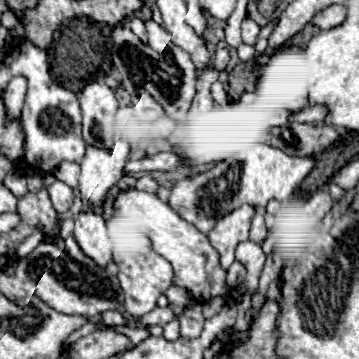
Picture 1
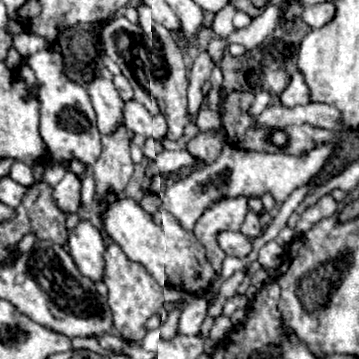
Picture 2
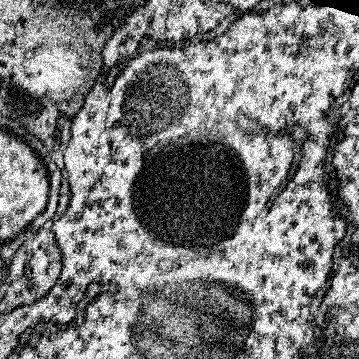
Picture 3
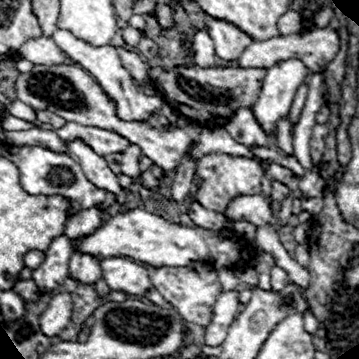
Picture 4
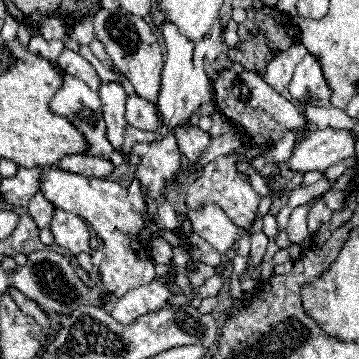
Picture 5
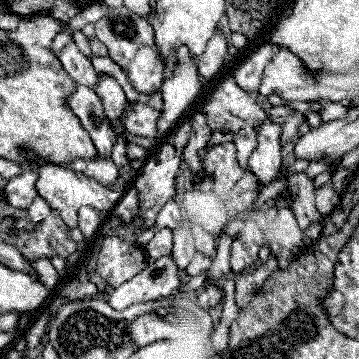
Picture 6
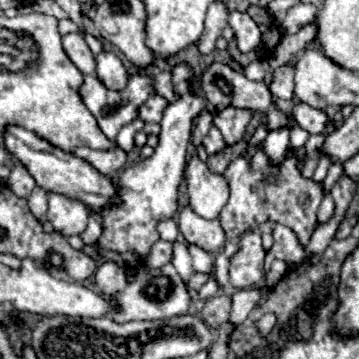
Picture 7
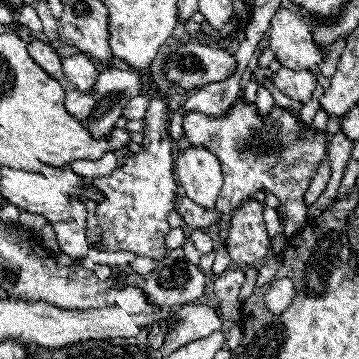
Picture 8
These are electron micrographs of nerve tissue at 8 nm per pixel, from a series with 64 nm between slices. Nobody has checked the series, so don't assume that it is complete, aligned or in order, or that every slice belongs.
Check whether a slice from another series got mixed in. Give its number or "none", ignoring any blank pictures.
3

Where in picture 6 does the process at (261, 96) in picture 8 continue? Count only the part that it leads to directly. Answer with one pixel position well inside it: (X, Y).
(265, 163)

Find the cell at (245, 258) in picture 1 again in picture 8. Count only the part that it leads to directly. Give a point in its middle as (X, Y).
(195, 216)

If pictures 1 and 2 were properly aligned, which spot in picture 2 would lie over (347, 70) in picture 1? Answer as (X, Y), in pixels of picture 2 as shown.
(344, 71)

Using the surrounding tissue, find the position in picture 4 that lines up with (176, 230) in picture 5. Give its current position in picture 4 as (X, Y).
(210, 232)

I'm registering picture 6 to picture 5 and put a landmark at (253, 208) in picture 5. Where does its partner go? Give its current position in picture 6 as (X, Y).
(246, 196)

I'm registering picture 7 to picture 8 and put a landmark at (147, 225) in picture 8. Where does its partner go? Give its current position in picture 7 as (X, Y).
(139, 230)

